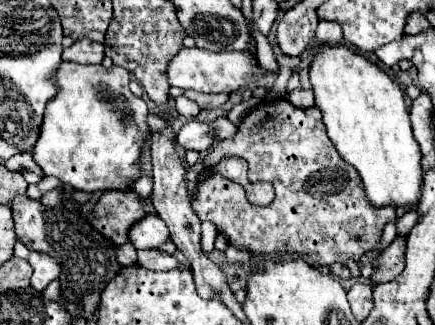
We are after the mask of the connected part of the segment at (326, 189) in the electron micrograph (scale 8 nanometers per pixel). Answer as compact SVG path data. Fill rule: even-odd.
M263 100L257 108L249 110L247 116L241 118L235 136L227 140L219 140L203 158L205 172L195 184L195 190L189 194L191 208L199 216L199 220L209 220L217 226L231 246L239 250L247 250L251 254L275 254L275 256L309 256L317 264L333 264L345 262L347 258L359 260L367 250L373 250L383 234L383 226L395 220L395 210L391 206L375 208L367 202L361 178L353 166L349 166L333 148L327 138L325 124L321 120L321 112L317 106L313 108L297 108L289 100ZM227 156L239 156L249 164L249 182L269 182L275 190L275 200L267 206L255 206L247 200L247 192L241 184L223 178L213 170L219 160Z

